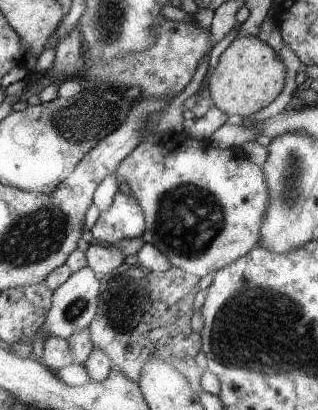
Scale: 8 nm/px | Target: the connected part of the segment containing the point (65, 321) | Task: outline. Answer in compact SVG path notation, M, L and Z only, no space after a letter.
M87 265L83 269L73 272L71 277L54 291L52 308L44 325L49 334L53 337L69 339L73 333L79 333L79 331L90 327L98 312L100 278L95 270Z

